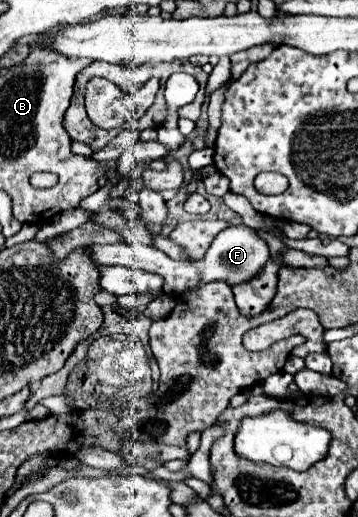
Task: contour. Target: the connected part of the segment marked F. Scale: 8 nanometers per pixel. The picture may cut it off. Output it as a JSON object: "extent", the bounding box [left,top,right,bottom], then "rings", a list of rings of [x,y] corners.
{"extent":[90,225,270,295],"rings":[[[238,225],[238,227],[226,227],[224,231],[220,231],[212,245],[208,247],[206,255],[198,261],[174,261],[170,259],[166,253],[162,253],[160,249],[154,249],[150,245],[132,245],[132,243],[114,243],[114,245],[92,245],[90,253],[94,255],[94,261],[98,265],[122,265],[122,267],[130,267],[130,269],[144,269],[150,273],[156,273],[164,279],[164,293],[166,295],[184,295],[190,293],[206,283],[214,283],[214,281],[224,281],[230,287],[240,285],[240,283],[248,283],[250,279],[254,279],[264,265],[270,259],[268,253],[268,245],[264,239],[258,237],[258,233],[246,225]]]}

